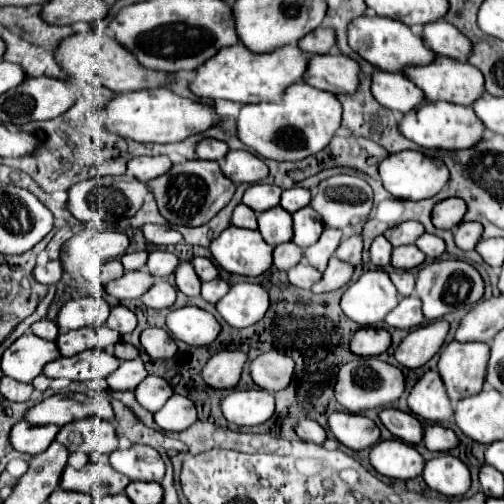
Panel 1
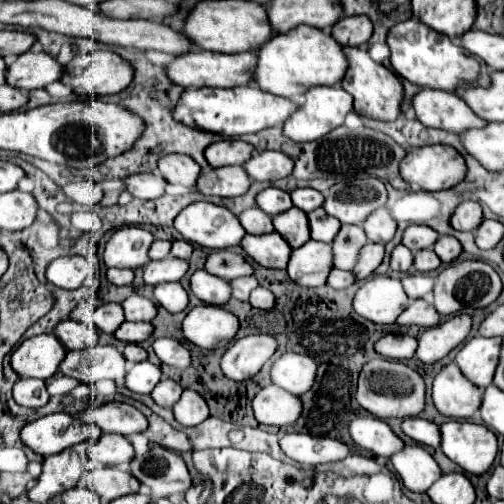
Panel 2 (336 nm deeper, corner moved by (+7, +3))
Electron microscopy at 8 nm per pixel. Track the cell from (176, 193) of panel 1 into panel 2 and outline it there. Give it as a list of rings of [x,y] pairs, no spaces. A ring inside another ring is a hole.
[[[243,166],[213,168],[205,174],[201,174],[199,182],[197,182],[199,192],[223,196],[223,198],[243,196],[249,190],[249,186],[251,186],[251,180]]]

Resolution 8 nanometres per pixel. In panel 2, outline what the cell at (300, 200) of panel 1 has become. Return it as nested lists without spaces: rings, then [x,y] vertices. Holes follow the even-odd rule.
[[[297,188],[291,192],[291,200],[297,208],[301,208],[303,212],[311,212],[315,208],[321,208],[325,202],[325,196],[313,188]]]

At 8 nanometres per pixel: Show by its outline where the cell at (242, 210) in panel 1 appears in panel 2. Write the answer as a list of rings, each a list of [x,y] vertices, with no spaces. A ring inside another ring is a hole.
[[[249,208],[239,214],[239,220],[247,234],[269,234],[273,232],[273,220],[269,214],[265,214],[261,208]]]

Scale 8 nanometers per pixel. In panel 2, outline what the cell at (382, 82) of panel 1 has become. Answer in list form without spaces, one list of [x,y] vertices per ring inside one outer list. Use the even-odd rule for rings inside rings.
[[[425,88],[413,98],[413,108],[425,126],[441,128],[453,134],[465,132],[469,128],[485,128],[487,124],[467,106],[465,100],[453,92]]]

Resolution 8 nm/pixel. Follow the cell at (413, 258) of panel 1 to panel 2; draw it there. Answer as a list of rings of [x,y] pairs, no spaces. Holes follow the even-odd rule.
[[[417,250],[415,252],[415,262],[413,262],[413,270],[417,272],[433,272],[441,266],[443,262],[439,260],[439,256],[433,250]]]

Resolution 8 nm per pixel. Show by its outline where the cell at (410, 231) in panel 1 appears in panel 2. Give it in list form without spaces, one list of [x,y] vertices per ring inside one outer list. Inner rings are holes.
[[[409,226],[403,234],[403,244],[409,248],[409,250],[425,250],[425,248],[433,248],[433,244],[437,242],[439,234],[429,228],[429,226]]]

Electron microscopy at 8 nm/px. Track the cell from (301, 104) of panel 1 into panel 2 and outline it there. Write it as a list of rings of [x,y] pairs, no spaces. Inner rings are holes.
[[[315,86],[309,88],[305,94],[305,104],[299,106],[299,110],[283,124],[283,132],[287,138],[295,142],[311,142],[319,140],[337,126],[345,122],[345,116],[353,112],[353,98],[339,86]]]

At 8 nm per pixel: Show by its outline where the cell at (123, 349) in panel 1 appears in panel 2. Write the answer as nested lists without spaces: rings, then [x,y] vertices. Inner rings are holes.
[[[127,344],[123,354],[129,362],[143,362],[147,358],[147,350],[143,350],[139,344]]]

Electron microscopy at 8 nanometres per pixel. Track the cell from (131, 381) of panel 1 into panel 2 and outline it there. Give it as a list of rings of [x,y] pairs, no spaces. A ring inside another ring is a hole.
[[[149,360],[137,362],[137,364],[131,364],[129,366],[129,372],[127,372],[127,388],[131,392],[151,394],[159,380],[161,380],[161,370],[155,364],[151,364]]]

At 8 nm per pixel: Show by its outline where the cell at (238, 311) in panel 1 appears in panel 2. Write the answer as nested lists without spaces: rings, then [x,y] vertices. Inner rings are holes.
[[[259,286],[257,290],[253,290],[253,292],[251,292],[249,302],[251,302],[251,306],[253,306],[253,308],[271,310],[271,308],[275,306],[275,296],[273,296],[273,292],[271,292],[271,290],[267,290],[267,288]]]

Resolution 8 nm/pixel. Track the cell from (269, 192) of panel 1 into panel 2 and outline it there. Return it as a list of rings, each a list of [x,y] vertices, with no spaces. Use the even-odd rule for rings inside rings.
[[[267,188],[257,196],[257,204],[261,210],[265,210],[269,216],[277,216],[293,206],[289,192],[279,188]]]

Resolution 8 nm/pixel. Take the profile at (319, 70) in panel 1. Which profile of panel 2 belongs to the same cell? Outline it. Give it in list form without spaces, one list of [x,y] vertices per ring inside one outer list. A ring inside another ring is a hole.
[[[345,48],[345,56],[349,60],[349,72],[341,82],[341,88],[355,98],[355,112],[373,120],[395,120],[401,112],[401,102],[405,96],[399,76],[395,76],[395,72],[387,70],[383,64],[373,62],[369,52],[363,52],[359,48]]]

